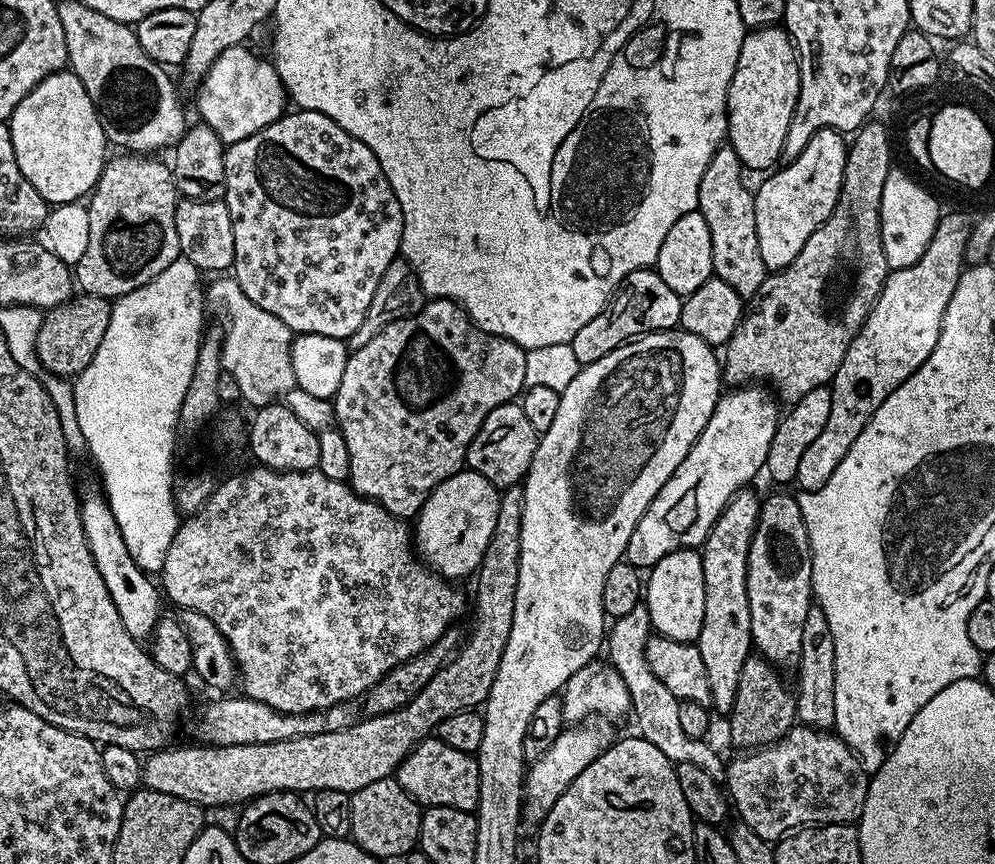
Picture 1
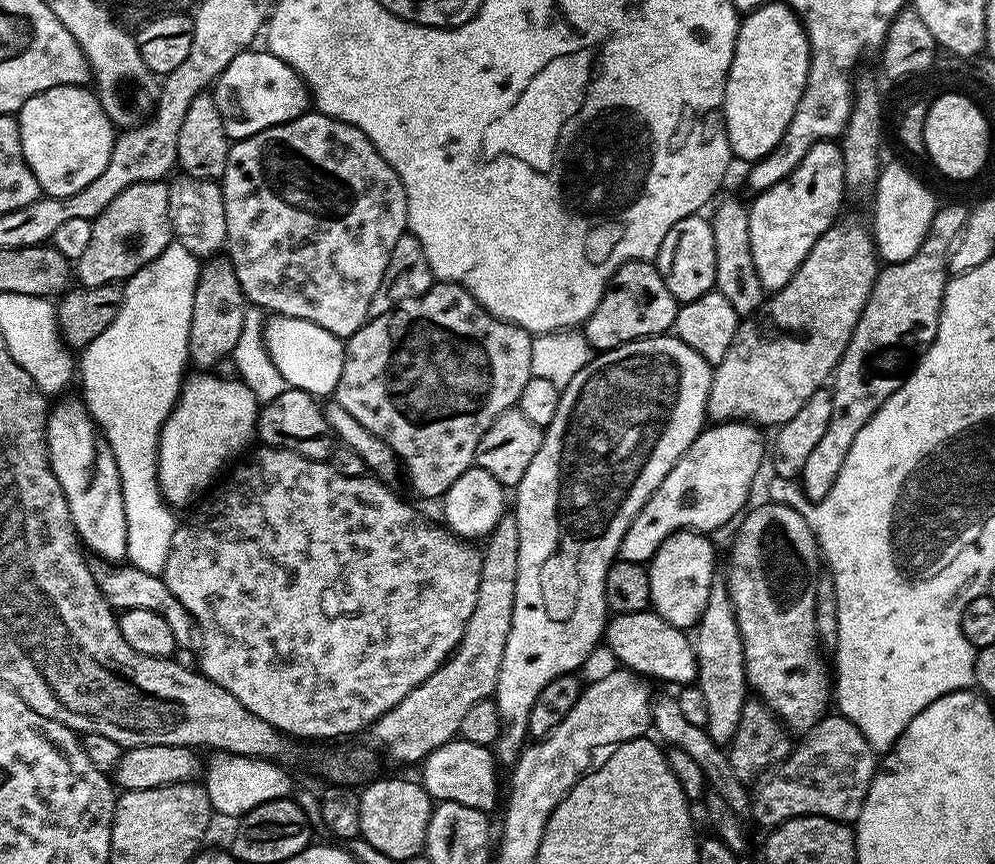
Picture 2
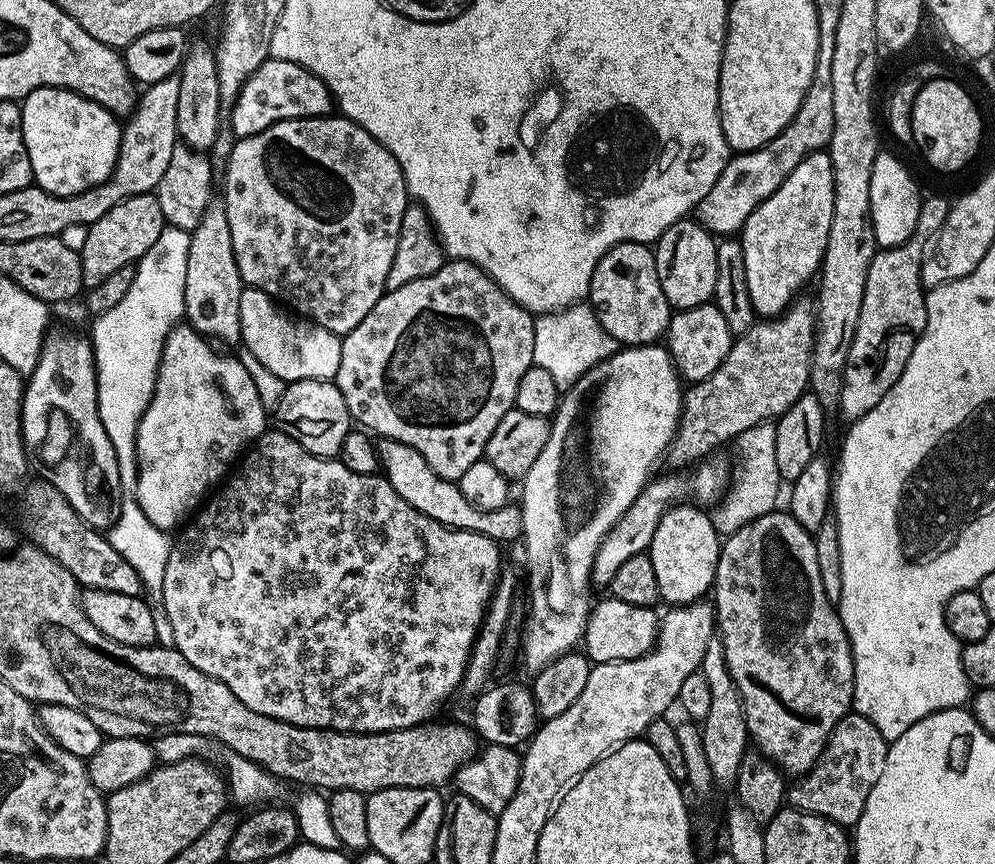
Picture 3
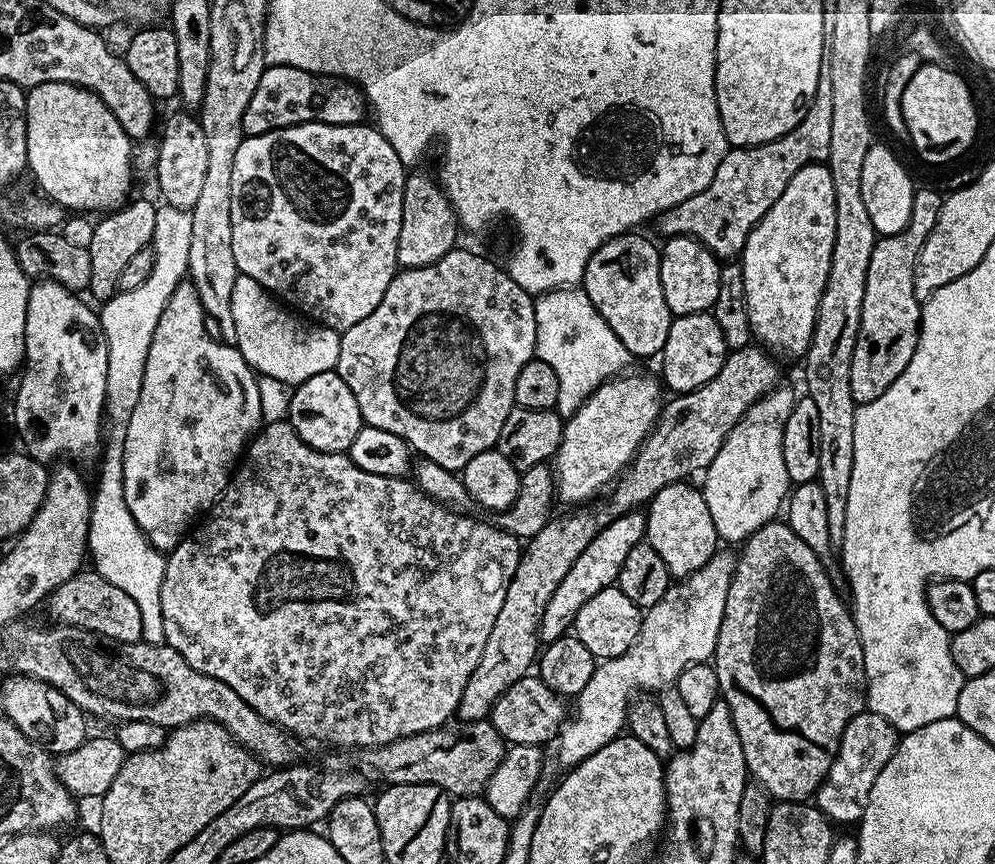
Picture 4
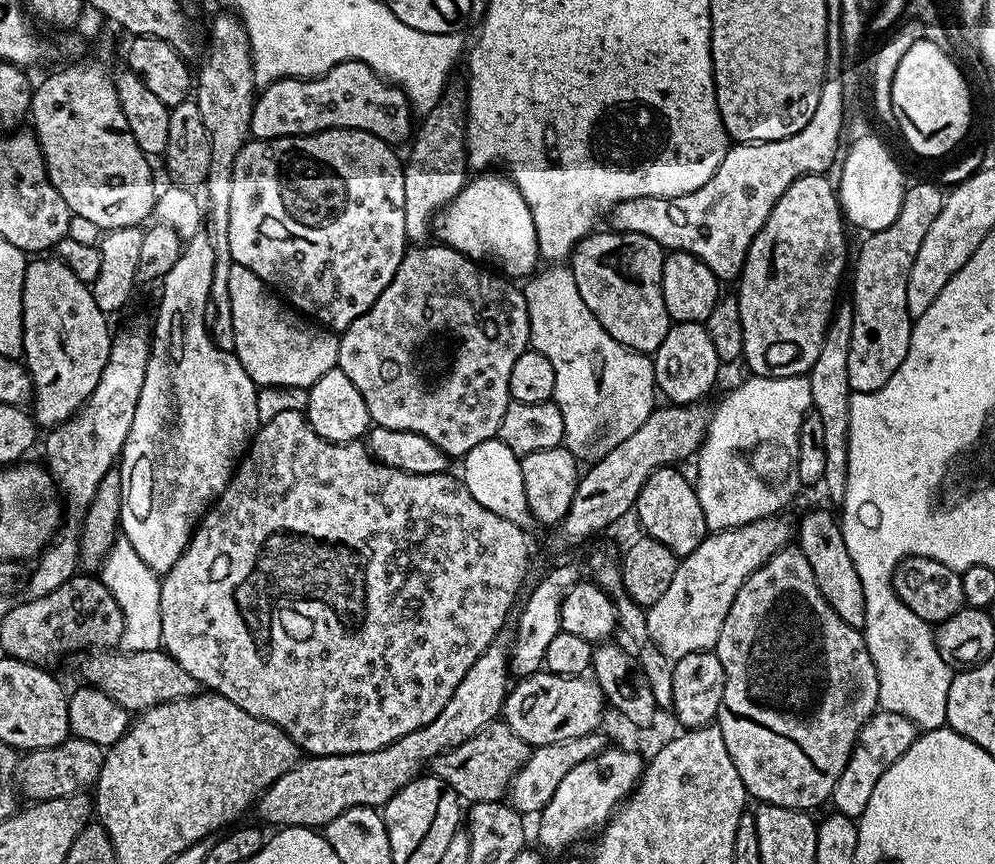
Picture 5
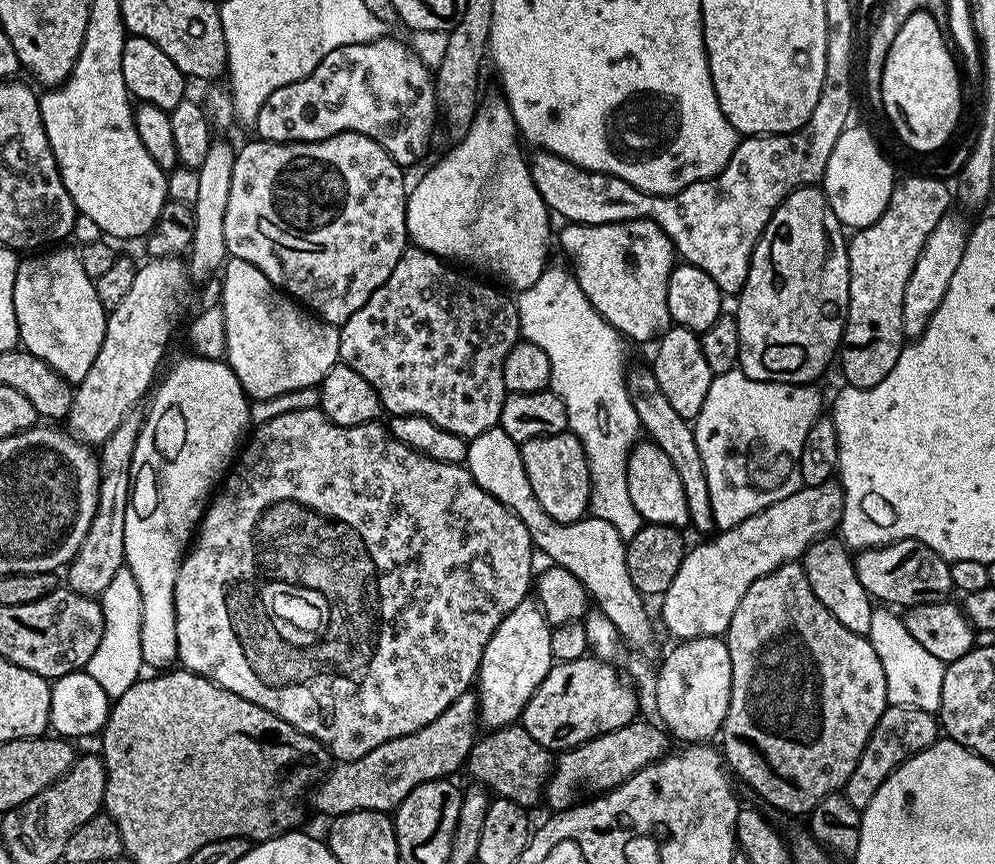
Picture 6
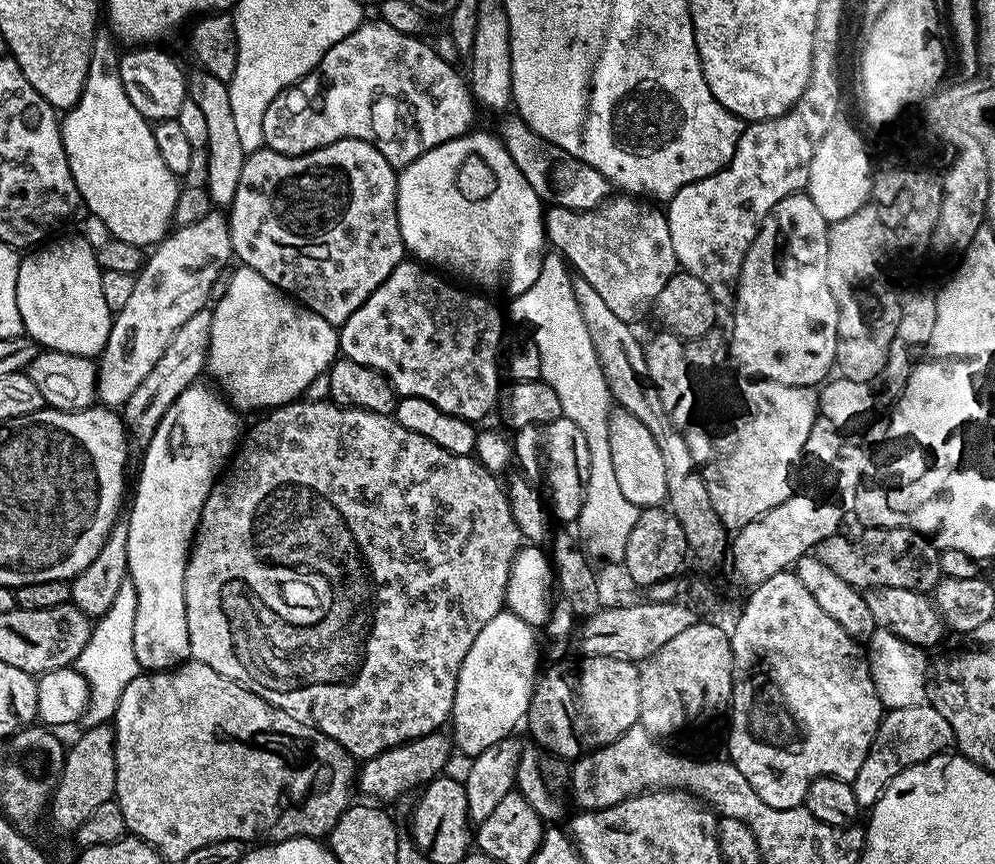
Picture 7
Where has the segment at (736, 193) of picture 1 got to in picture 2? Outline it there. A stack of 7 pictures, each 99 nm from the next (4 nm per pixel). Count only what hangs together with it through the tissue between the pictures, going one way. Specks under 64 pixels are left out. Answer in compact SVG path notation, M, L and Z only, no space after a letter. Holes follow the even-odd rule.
M724 200L716 209L711 209L710 223L714 230L714 266L716 267L716 286L715 291L722 294L722 298L726 298L726 302L730 302L730 306L734 306L736 315L743 318L745 316L753 316L764 303L766 293L762 282L758 278L758 272L754 266L754 256L750 254L750 222L748 221L748 208L740 200Z

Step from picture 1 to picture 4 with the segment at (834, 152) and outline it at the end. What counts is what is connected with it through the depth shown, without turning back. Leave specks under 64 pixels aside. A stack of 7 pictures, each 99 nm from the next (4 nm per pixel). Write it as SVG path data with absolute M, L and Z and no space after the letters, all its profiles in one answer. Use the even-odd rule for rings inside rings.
M827 163L808 164L805 168L800 168L798 174L794 174L794 178L790 178L790 182L784 193L778 198L778 202L774 202L774 206L770 206L770 210L766 210L764 217L756 223L756 229L750 234L742 253L744 281L746 282L746 306L752 335L769 353L780 358L783 356L800 358L808 351L810 338L814 334L814 322L818 318L818 302L822 300L822 290L826 290L826 278L830 276L830 254L834 254L834 178L830 178Z

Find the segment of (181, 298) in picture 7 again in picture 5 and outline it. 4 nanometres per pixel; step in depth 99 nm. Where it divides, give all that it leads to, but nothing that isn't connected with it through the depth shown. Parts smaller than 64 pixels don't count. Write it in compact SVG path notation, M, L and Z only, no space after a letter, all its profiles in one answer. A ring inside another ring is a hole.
M132 324L120 333L117 331L112 338L102 378L98 378L98 386L94 386L88 403L70 419L55 425L44 440L42 460L56 481L59 495L66 505L67 519L69 516L75 522L83 521L84 512L98 490L98 482L102 482L105 474L113 471L119 461L134 422L134 410L138 410L151 345L152 337L145 325L143 328L140 324Z

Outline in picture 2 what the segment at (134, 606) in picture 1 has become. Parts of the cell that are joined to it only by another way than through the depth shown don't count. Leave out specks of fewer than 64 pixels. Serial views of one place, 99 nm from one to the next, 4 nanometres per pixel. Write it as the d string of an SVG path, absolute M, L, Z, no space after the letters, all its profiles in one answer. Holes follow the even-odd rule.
M83 399L60 400L51 405L48 413L48 461L58 486L62 486L72 527L83 547L97 552L101 561L123 561L128 554L128 523L118 462L114 462L114 454Z

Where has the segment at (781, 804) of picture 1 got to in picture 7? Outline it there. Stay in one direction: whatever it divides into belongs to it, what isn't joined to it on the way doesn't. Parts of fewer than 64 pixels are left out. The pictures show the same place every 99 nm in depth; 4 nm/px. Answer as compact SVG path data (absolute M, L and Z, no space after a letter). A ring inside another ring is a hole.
M908 702L905 708L885 711L883 720L877 728L873 744L868 748L866 758L862 760L862 767L850 782L854 790L854 798L861 810L870 810L878 802L878 798L886 790L886 786L902 770L915 764L929 763L949 747L955 745L954 730L950 730L950 722L940 713L935 703L920 704Z

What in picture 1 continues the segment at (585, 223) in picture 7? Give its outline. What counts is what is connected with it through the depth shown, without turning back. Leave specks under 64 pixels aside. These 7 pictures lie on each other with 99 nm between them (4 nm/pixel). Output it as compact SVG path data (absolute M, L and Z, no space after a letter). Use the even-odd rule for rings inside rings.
M639 268L630 273L623 284L616 290L616 295L608 301L608 307L598 314L578 334L574 334L571 346L574 358L578 358L580 365L598 362L606 354L616 348L650 332L667 332L675 329L680 322L680 305L682 298L666 282L662 282L660 275L652 268Z

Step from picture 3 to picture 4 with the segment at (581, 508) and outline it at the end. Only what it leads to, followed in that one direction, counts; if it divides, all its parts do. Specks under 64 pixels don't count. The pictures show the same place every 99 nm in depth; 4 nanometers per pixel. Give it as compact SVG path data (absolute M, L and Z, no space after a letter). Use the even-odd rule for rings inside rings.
M621 374L598 386L584 405L564 420L562 442L554 457L555 499L559 503L584 506L595 501L600 491L620 479L656 425L662 407L661 381L652 376L628 375Z

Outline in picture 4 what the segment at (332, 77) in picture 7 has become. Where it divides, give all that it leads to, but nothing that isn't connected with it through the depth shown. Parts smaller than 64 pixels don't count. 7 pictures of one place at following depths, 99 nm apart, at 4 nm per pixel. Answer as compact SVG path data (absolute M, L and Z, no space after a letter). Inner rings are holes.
M274 64L265 67L258 90L242 114L242 126L245 136L257 136L295 124L358 124L365 119L364 108L366 112L363 91L343 79L307 72L293 64Z

